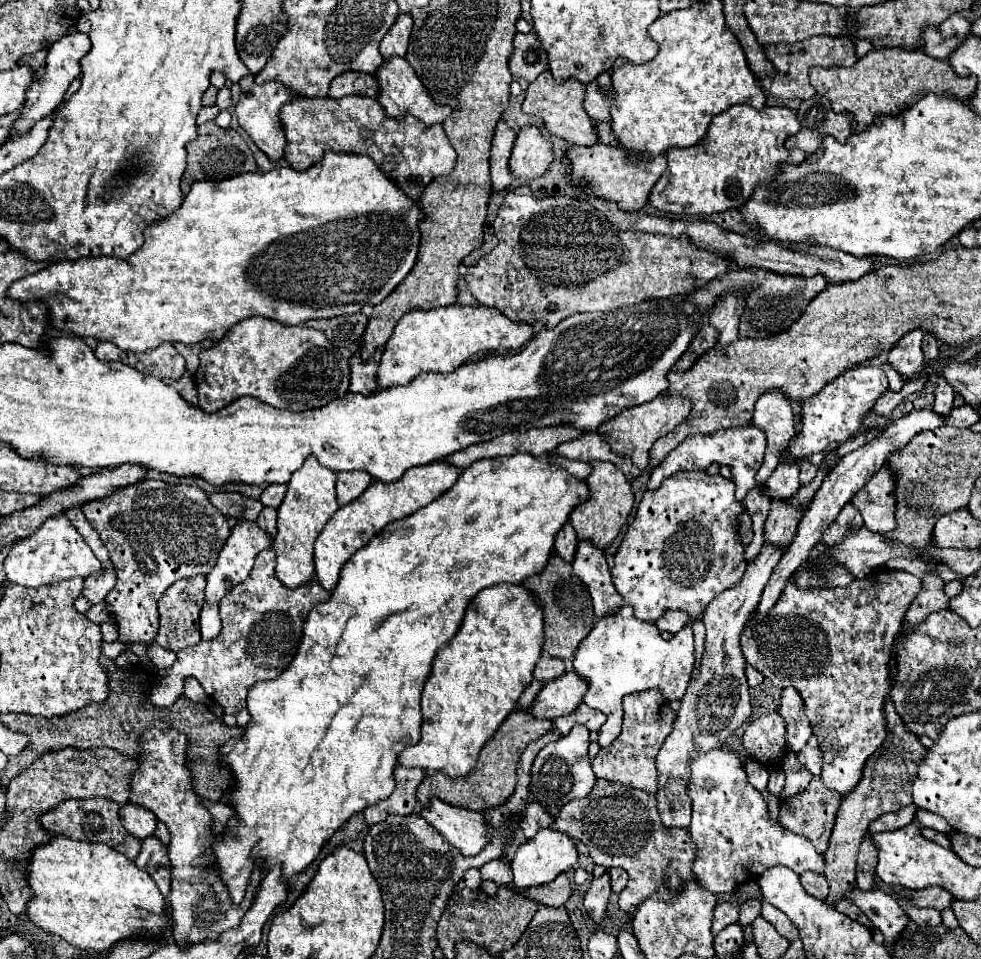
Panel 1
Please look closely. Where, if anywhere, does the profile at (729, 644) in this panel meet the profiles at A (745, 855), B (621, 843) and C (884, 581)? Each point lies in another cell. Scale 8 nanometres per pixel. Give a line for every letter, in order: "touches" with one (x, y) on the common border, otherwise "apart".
A: touches (689, 778)
B: touches (660, 817)
C: touches (739, 637)

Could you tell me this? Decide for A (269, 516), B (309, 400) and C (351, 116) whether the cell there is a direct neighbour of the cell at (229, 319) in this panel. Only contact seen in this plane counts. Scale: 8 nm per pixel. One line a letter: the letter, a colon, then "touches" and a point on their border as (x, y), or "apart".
A: apart
B: touches (261, 317)
C: touches (371, 159)

